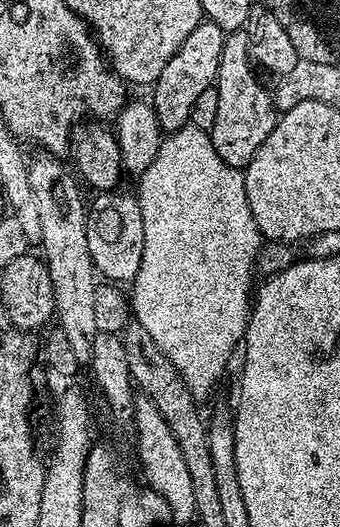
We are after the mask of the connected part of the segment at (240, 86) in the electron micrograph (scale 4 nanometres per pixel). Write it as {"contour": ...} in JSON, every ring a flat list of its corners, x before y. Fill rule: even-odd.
{"contour":[[244,28,226,33,215,83,219,92,219,113,215,116,212,130,209,131,215,144,215,152,219,152,219,160,223,160,223,164,238,168,248,166,255,152,259,152,259,144,263,144,263,140,271,136,277,123,279,111,273,103,270,87,265,87,257,79,256,73,258,71,251,57,250,31]]}

